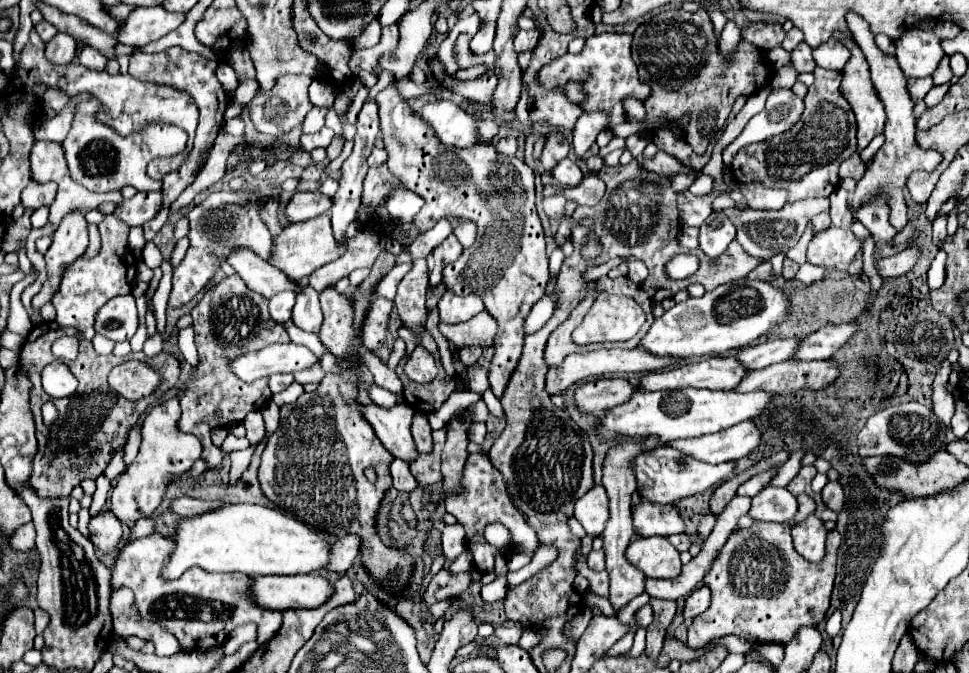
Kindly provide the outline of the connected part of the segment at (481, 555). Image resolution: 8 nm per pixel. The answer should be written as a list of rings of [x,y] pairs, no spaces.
[[[470,454],[468,456],[466,468],[464,468],[462,486],[464,486],[464,492],[460,496],[446,496],[444,504],[446,504],[446,512],[454,514],[458,518],[458,522],[464,524],[464,528],[466,528],[466,546],[474,554],[476,570],[480,570],[482,574],[492,572],[494,570],[494,556],[500,554],[500,550],[494,548],[494,546],[490,546],[484,540],[484,536],[482,536],[484,526],[488,522],[502,522],[512,532],[510,552],[516,552],[518,546],[524,546],[524,550],[528,554],[532,554],[538,548],[538,536],[536,536],[536,532],[524,522],[522,514],[514,508],[514,504],[512,504],[512,500],[510,500],[510,496],[506,492],[502,474],[492,466],[492,462],[488,460],[488,456],[484,456],[484,454]]]

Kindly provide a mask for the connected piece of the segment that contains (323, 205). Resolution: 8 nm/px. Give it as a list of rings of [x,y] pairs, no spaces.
[[[296,192],[286,206],[286,216],[290,222],[302,222],[308,218],[316,218],[332,208],[332,198],[322,192]]]

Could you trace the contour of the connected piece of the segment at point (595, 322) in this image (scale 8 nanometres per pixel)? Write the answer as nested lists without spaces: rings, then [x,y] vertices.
[[[602,292],[598,294],[590,314],[586,314],[582,324],[574,330],[572,338],[578,346],[630,340],[642,328],[644,320],[646,314],[632,298]]]

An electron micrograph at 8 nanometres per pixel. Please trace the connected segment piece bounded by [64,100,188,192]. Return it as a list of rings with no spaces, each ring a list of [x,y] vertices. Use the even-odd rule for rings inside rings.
[[[98,100],[82,102],[76,108],[72,130],[64,140],[64,152],[72,180],[94,192],[122,190],[124,186],[134,186],[138,190],[160,190],[162,181],[152,180],[146,174],[146,166],[154,158],[172,158],[184,152],[188,134],[174,124],[150,122],[142,132],[120,136],[114,128],[108,128],[98,120],[100,108],[102,104]]]

